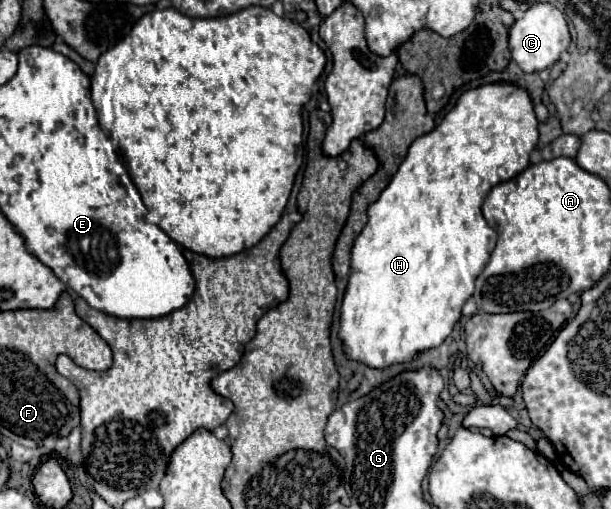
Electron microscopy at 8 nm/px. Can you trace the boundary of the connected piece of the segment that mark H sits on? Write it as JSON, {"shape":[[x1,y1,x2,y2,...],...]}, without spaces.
{"shape":[[493,83,493,85,485,85,485,87,477,87,471,89,467,93,463,93,455,105,453,111,449,111,445,115,445,119,441,121,439,127,435,127,431,133,419,137,411,147,409,153,405,157,405,161,401,163,401,167,397,169,397,173,393,175,391,183,385,187,385,191,381,193,381,197,369,205,367,209,367,225,363,227,361,235,355,239,353,243,353,251,351,251,351,273,349,273,349,283,345,289,345,297,341,303,341,323,339,323,339,339,343,345,343,353,347,359,359,361,367,367,373,369,383,369,395,363,405,363,415,359,417,355,421,355,427,349,439,347,455,329,455,323,461,317,461,307,465,305,465,301,473,295,473,285,477,275,485,269,485,263,489,261,489,255,497,243,497,231,491,229,485,221,485,217,481,215,481,205,487,197,487,193,503,181,509,181,513,177,517,177,521,171,525,171,525,167,529,165,529,153,533,151,535,143,539,139,537,133,537,117,533,113,533,103,527,95,525,89,519,89,511,83]]}

